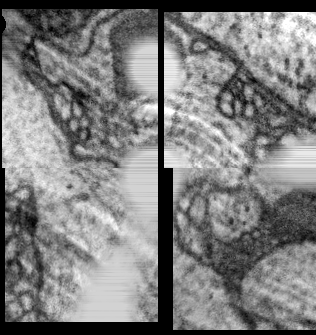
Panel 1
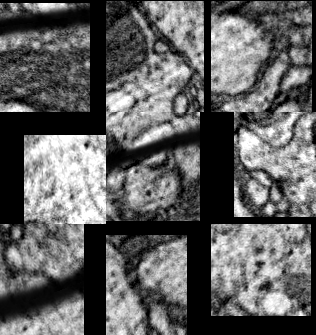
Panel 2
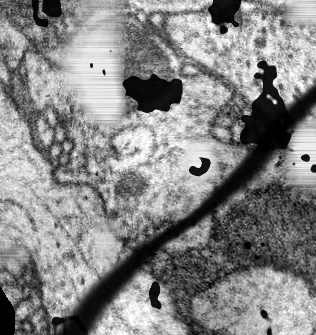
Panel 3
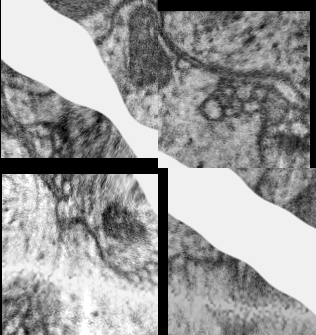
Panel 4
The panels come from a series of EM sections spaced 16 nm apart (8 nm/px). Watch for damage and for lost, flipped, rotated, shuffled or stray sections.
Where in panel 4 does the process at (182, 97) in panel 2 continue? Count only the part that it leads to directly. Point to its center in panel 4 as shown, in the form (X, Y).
(212, 109)

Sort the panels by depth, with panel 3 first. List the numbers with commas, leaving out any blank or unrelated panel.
3, 1, 2, 4

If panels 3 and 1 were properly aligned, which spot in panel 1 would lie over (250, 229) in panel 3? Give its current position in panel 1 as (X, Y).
(296, 213)

